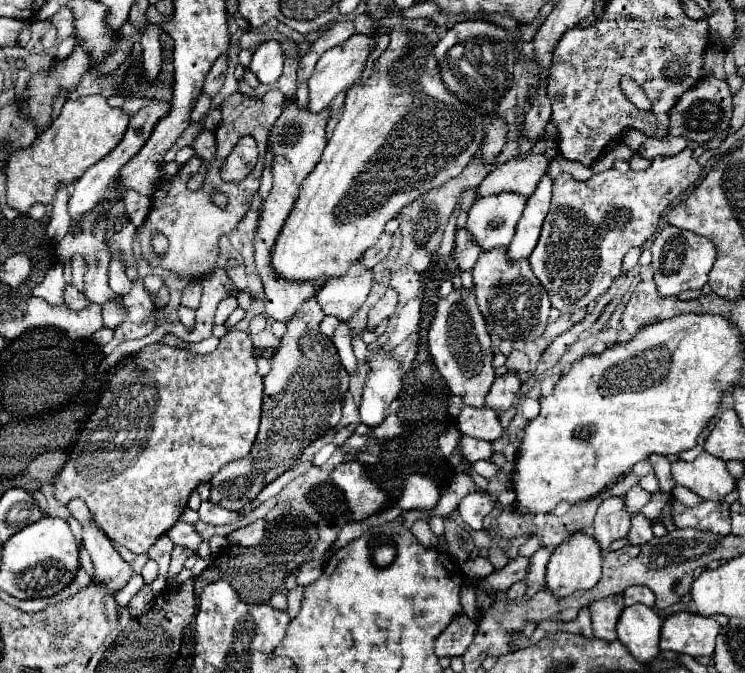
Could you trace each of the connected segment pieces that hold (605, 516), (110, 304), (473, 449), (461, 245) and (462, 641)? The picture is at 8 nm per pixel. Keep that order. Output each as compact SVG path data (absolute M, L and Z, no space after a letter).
M610 497L600 503L592 525L594 527L592 535L596 537L602 549L606 549L612 541L628 535L630 517L632 513L626 509L624 497Z
M106 301L104 303L104 327L110 327L110 329L116 329L120 323L126 321L126 307L118 301Z
M462 435L460 437L460 447L462 447L462 453L464 457L474 463L478 459L490 459L492 457L492 445L482 441L482 439L470 439L468 435Z
M458 229L456 231L456 241L454 241L454 249L450 253L450 259L456 265L456 271L468 271L474 267L476 259L480 255L478 245L470 239L470 235L466 233L466 229Z
M464 613L454 615L450 625L442 631L442 639L436 639L434 643L436 655L438 657L462 655L468 649L468 645L472 643L474 631L476 631L476 625L472 625L472 621Z

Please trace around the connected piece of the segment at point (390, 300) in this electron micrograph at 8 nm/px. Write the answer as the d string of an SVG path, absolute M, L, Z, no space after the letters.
M388 289L374 305L374 309L368 313L368 329L376 327L382 319L390 317L396 311L396 305L398 305L398 293L394 289Z

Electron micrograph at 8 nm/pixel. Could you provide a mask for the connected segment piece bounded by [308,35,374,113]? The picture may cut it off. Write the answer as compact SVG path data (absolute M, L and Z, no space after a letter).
M352 35L348 41L332 47L332 49L328 49L328 51L318 59L318 63L316 63L316 67L314 67L314 73L312 73L312 77L308 79L308 95L310 95L308 111L310 111L310 113L320 113L322 109L326 109L328 103L330 103L338 93L342 93L342 91L348 89L354 81L360 79L372 47L374 47L374 41L372 41L368 35Z

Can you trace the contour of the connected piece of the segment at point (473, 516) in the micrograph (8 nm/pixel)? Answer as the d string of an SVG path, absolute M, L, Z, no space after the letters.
M470 493L466 495L460 505L458 505L458 513L460 519L472 527L472 529L482 529L482 519L494 509L496 499L490 495L482 495L482 493Z

